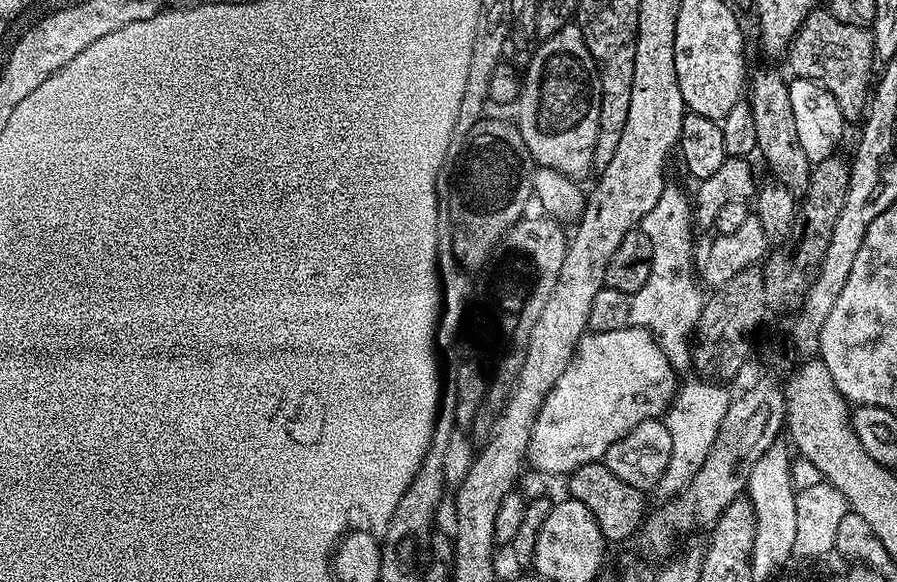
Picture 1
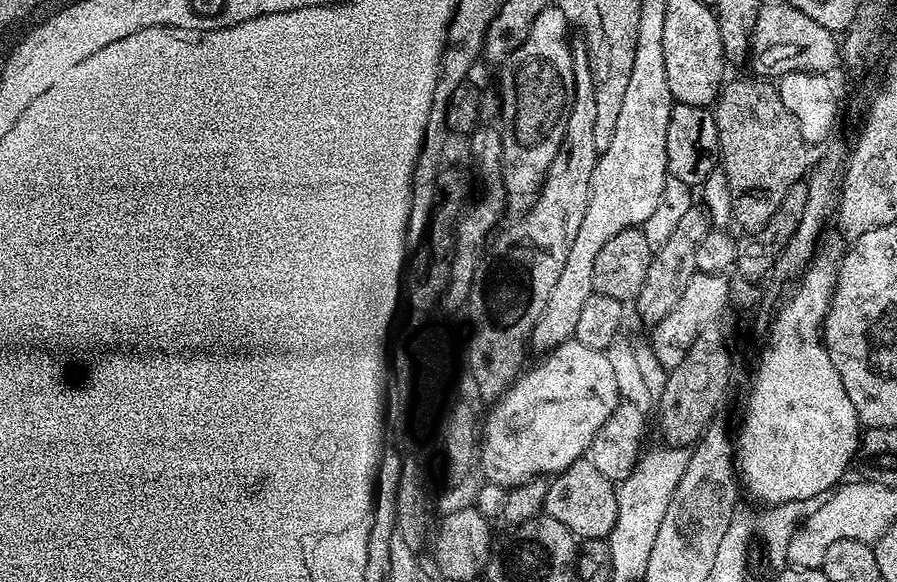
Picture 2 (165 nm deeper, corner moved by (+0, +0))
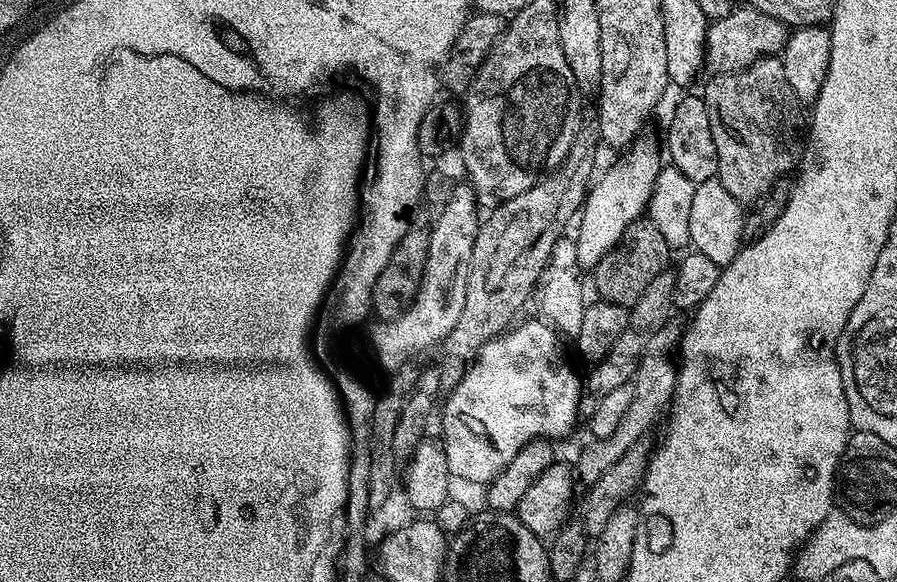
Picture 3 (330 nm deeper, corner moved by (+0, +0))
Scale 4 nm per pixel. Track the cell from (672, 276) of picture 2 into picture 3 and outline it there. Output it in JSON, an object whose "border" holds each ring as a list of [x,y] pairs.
{"border":[[[666,270],[657,275],[654,281],[650,282],[646,294],[642,294],[642,298],[638,298],[638,302],[631,305],[628,325],[626,330],[622,330],[622,338],[618,338],[618,342],[614,342],[612,349],[591,365],[592,373],[589,374],[588,380],[586,376],[583,381],[580,398],[580,412],[585,417],[592,417],[596,409],[596,401],[602,399],[606,394],[610,394],[610,390],[615,390],[616,387],[631,381],[632,375],[636,372],[639,358],[646,350],[646,342],[650,342],[650,338],[654,338],[654,334],[658,334],[658,330],[662,330],[662,326],[668,323],[673,315],[675,282],[675,273],[671,271]]]}

